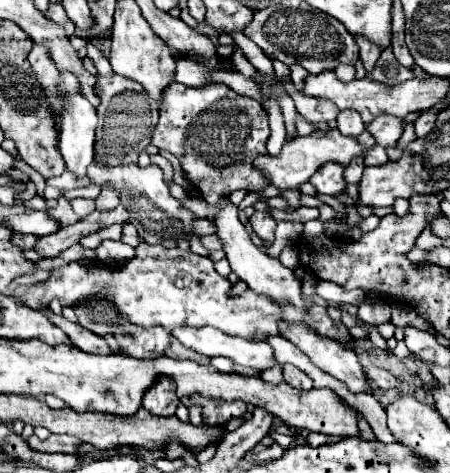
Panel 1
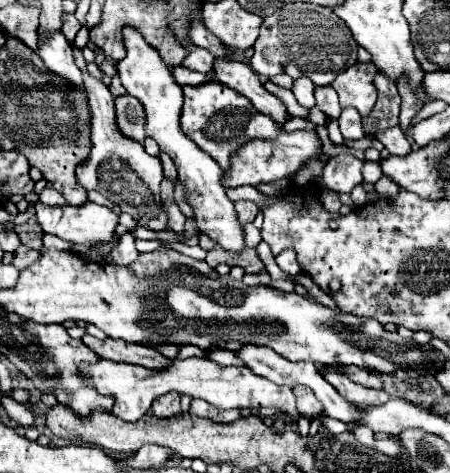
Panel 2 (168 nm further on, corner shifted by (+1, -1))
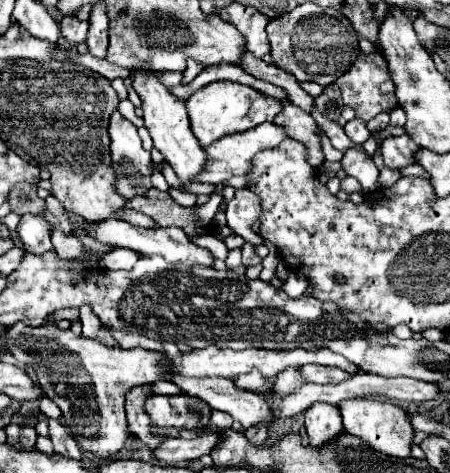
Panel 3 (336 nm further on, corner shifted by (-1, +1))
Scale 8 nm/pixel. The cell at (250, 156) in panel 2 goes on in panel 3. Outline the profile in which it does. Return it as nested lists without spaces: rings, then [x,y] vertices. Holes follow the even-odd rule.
[[[263,123],[255,129],[243,131],[243,133],[233,133],[233,135],[225,135],[223,139],[215,141],[211,147],[203,147],[203,151],[207,153],[207,165],[203,167],[203,173],[195,175],[195,181],[199,183],[221,183],[231,179],[233,175],[247,175],[251,169],[251,159],[255,153],[265,151],[265,149],[273,149],[279,145],[279,141],[283,141],[287,135],[281,127],[277,127],[275,123]]]

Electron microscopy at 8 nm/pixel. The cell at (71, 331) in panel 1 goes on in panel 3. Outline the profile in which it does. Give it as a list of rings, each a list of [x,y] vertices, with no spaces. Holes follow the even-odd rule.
[[[173,375],[173,383],[177,383],[187,395],[199,397],[205,403],[211,405],[211,409],[219,409],[229,413],[233,419],[237,419],[243,429],[255,427],[259,423],[271,425],[271,413],[267,403],[255,395],[239,389],[233,381],[223,379],[223,377],[183,377],[183,375]]]

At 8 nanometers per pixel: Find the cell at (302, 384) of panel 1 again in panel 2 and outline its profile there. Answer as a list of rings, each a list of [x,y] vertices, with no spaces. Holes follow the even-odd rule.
[[[293,387],[293,393],[297,397],[297,411],[307,417],[307,419],[315,419],[319,415],[323,415],[323,405],[317,401],[317,397],[313,395],[313,391],[309,391],[309,387]]]

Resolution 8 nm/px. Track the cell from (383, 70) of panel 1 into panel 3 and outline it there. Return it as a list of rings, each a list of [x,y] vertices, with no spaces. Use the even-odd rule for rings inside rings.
[[[379,113],[375,119],[371,119],[367,123],[367,129],[371,133],[377,133],[377,131],[383,131],[387,125],[389,125],[389,113]]]

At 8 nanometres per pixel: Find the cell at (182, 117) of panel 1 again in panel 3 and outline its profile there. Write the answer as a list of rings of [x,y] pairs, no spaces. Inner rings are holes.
[[[233,81],[209,83],[187,99],[187,113],[191,119],[193,135],[205,147],[225,135],[231,135],[237,131],[247,131],[265,121],[273,121],[273,115],[277,115],[279,109],[281,109],[281,103],[277,99],[263,95],[263,93],[255,91],[253,87],[233,83]]]

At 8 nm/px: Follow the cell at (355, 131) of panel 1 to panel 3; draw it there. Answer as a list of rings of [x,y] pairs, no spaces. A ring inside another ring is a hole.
[[[353,119],[345,125],[345,133],[347,137],[355,143],[355,145],[363,145],[369,137],[371,137],[371,131],[365,127],[365,121],[359,121],[359,119]]]

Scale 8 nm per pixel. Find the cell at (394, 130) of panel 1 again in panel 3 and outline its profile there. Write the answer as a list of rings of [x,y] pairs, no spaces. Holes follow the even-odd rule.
[[[401,135],[401,137],[387,137],[381,143],[381,153],[385,159],[385,165],[391,169],[401,169],[407,165],[417,163],[415,153],[419,151],[419,145],[411,141],[411,137]]]

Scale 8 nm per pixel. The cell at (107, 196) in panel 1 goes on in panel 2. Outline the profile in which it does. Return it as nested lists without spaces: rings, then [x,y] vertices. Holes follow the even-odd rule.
[[[85,201],[81,207],[71,207],[71,205],[65,205],[65,207],[47,207],[43,203],[35,203],[35,217],[37,217],[37,223],[39,227],[43,229],[43,233],[51,233],[51,235],[57,235],[69,243],[75,243],[75,245],[83,245],[83,247],[95,247],[95,245],[101,245],[101,243],[117,243],[115,239],[115,225],[119,223],[119,215],[105,207],[105,205],[97,205],[97,203],[91,203],[91,201]]]

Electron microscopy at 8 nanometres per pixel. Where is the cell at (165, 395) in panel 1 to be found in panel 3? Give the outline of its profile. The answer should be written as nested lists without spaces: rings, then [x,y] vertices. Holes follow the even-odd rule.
[[[151,395],[145,401],[145,413],[157,427],[205,429],[211,417],[211,407],[189,395]]]

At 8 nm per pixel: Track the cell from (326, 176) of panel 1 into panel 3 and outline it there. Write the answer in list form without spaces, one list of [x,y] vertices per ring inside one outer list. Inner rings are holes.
[[[349,149],[341,163],[343,163],[343,171],[347,171],[349,177],[355,177],[361,183],[365,193],[375,189],[379,169],[373,163],[371,155],[367,155],[365,151],[359,151],[359,149]]]

